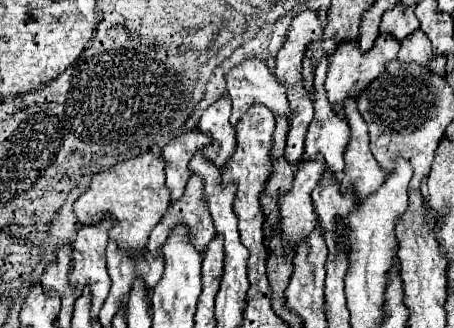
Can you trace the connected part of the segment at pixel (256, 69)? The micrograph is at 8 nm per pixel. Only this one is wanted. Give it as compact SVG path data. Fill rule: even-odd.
M249 58L243 64L229 70L227 92L233 100L233 112L231 112L233 128L237 128L241 116L255 104L267 106L275 116L289 118L291 114L285 88L279 86L277 78L257 58Z

